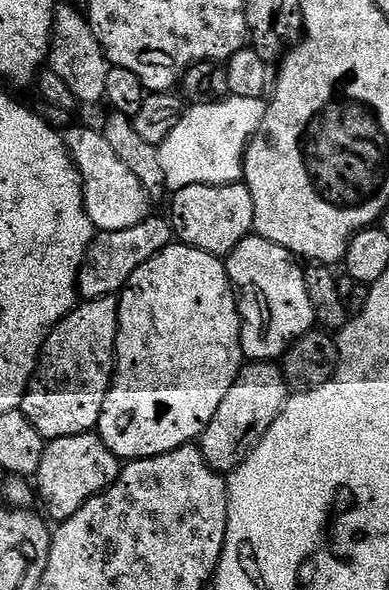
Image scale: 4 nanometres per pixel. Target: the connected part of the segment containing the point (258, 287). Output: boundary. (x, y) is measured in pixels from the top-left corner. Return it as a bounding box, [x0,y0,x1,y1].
[224,233,314,361]

